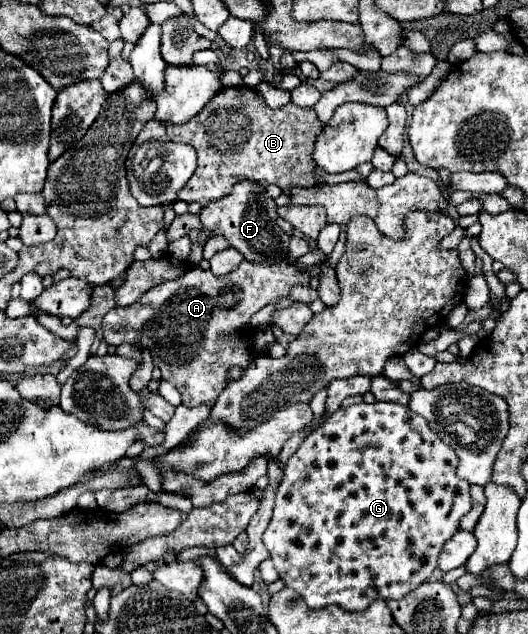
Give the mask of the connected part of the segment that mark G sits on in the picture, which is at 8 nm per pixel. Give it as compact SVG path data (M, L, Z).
M375 401L375 403L359 403L359 405L337 409L319 429L315 429L301 443L301 447L289 457L285 465L285 475L275 497L273 517L269 521L267 531L263 533L263 543L269 549L269 555L275 563L275 569L279 571L279 577L285 581L287 587L299 593L299 597L307 603L309 609L323 609L333 603L345 611L365 611L377 599L387 601L387 599L405 597L407 593L411 593L423 581L429 579L429 575L437 567L437 559L443 543L455 535L461 517L471 509L469 483L457 477L455 473L457 465L459 465L459 457L455 455L455 451L447 443L443 443L435 433L431 433L423 417L407 411L405 405Z

